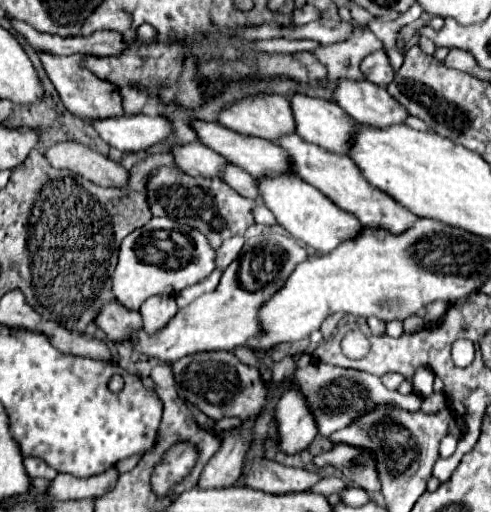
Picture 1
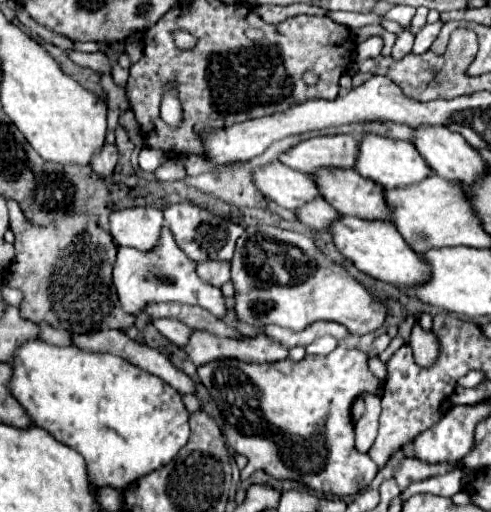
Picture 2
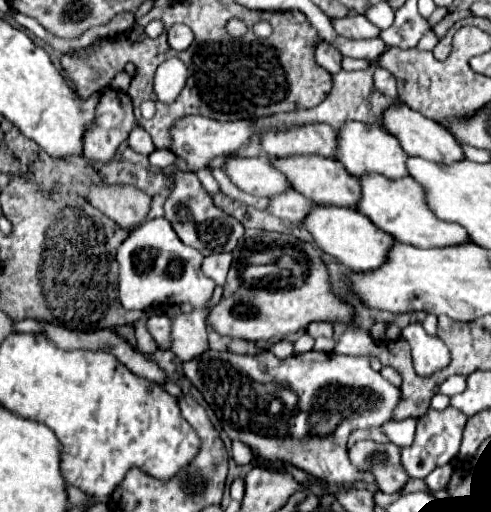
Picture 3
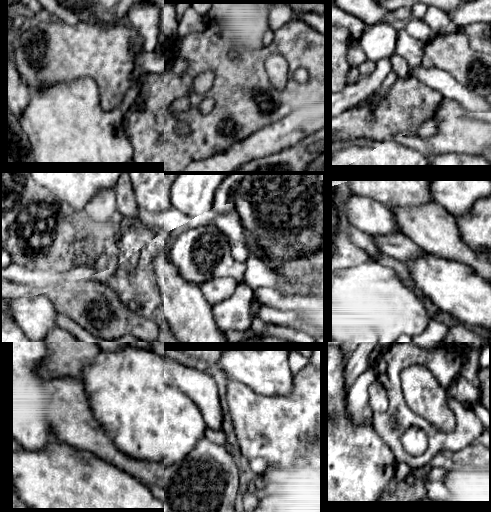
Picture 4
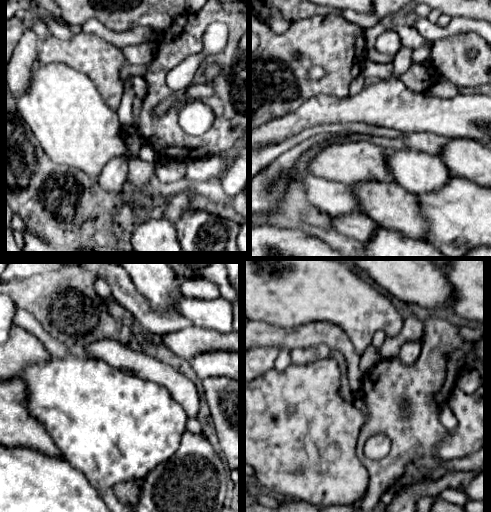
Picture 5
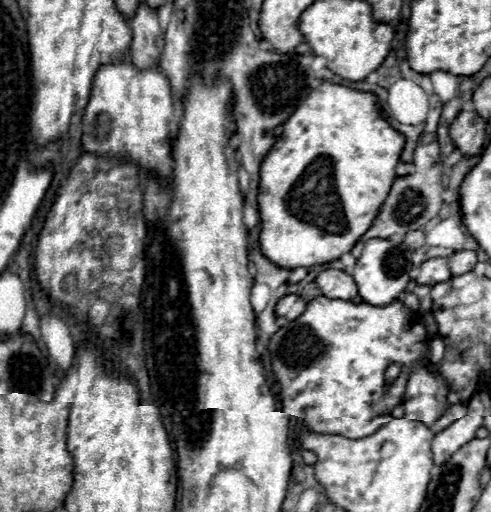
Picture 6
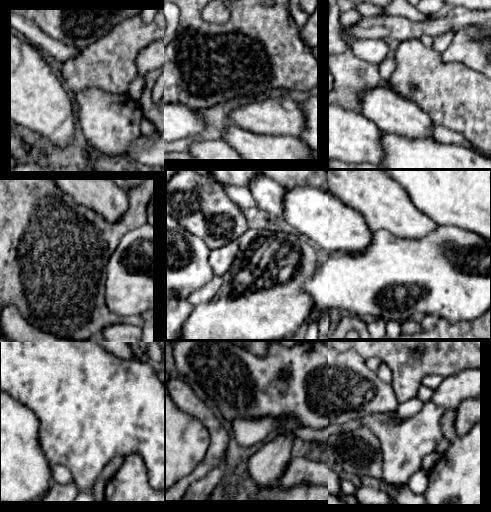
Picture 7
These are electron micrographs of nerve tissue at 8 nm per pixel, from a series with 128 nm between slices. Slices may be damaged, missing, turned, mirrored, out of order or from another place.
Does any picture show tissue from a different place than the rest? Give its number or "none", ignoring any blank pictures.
6

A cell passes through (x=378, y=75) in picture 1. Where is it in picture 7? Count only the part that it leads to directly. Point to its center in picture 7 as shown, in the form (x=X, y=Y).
(x=374, y=51)

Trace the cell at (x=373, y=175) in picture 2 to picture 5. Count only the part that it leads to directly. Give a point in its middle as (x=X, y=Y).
(x=420, y=172)

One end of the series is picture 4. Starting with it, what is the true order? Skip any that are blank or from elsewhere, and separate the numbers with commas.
4, 5, 2, 3, 7, 1

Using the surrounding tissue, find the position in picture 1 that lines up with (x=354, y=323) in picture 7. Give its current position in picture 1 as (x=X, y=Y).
(x=355, y=327)

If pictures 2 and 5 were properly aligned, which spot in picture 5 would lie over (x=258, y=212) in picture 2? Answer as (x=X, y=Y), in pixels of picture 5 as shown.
(x=264, y=211)

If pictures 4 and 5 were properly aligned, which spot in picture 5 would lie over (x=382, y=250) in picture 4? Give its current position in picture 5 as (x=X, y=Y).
(x=373, y=242)

